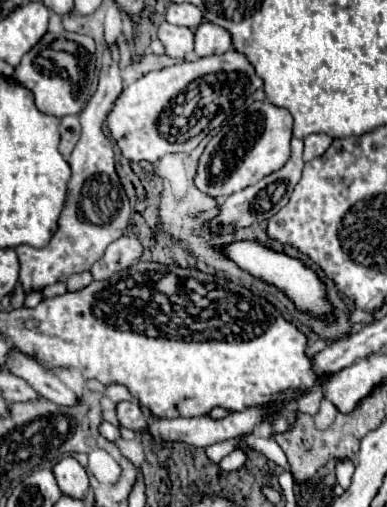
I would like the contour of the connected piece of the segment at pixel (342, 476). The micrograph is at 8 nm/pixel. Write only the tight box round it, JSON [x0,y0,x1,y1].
[335,459,355,489]

